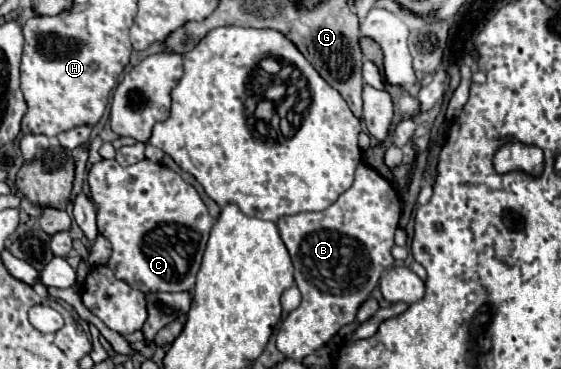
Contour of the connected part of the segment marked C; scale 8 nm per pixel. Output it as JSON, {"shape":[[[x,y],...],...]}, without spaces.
{"shape":[[[102,159],[92,165],[90,175],[90,195],[96,203],[96,217],[100,235],[112,243],[112,255],[108,267],[120,281],[126,281],[132,289],[150,291],[190,291],[196,283],[196,273],[202,265],[202,253],[214,219],[210,217],[198,191],[186,183],[176,171],[162,163],[142,159],[134,165],[122,167],[114,159]]]}

